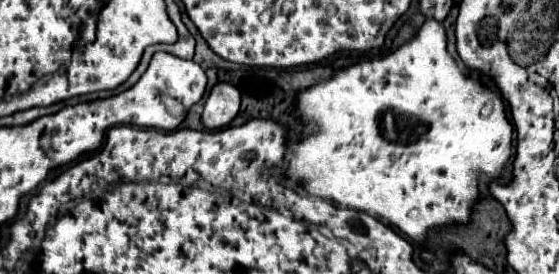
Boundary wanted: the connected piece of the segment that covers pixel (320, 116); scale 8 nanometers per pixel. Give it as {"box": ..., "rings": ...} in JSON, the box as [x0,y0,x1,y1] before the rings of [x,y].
{"box":[287,19,513,241],"rings":[[[427,19],[423,23],[423,27],[417,31],[417,35],[409,43],[399,47],[395,53],[391,53],[391,55],[387,55],[387,57],[383,57],[379,61],[361,61],[351,69],[341,69],[329,81],[317,83],[311,89],[301,91],[299,97],[297,97],[297,113],[301,115],[301,119],[303,119],[303,123],[307,127],[317,127],[317,131],[307,131],[303,135],[303,139],[299,141],[295,153],[289,157],[287,175],[293,181],[303,181],[305,189],[311,195],[331,199],[331,201],[335,201],[335,203],[339,203],[343,207],[351,207],[351,209],[365,211],[365,213],[377,215],[381,219],[387,219],[389,223],[399,227],[403,233],[407,233],[415,241],[423,241],[431,227],[449,225],[449,223],[467,223],[469,213],[471,213],[471,205],[477,201],[477,195],[479,195],[479,179],[483,175],[487,179],[497,179],[501,175],[507,159],[511,157],[513,127],[511,127],[511,123],[509,123],[509,119],[505,115],[501,95],[497,91],[481,85],[475,73],[467,75],[463,69],[459,69],[453,63],[451,55],[447,53],[445,27],[435,19]]]}

